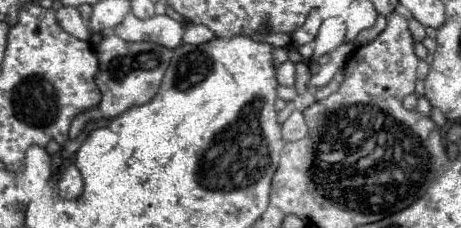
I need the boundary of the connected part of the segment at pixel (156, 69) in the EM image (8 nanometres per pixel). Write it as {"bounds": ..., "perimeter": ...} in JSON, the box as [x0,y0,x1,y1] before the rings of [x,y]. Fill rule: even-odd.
{"bounds":[69,35,171,139],"perimeter":[[[117,35],[103,37],[95,51],[99,57],[97,85],[101,89],[103,99],[101,99],[101,105],[97,107],[97,111],[81,113],[81,117],[77,117],[77,121],[73,121],[69,139],[75,139],[81,133],[81,129],[85,127],[85,123],[89,123],[89,121],[113,119],[113,117],[121,115],[123,111],[127,111],[129,107],[151,101],[161,85],[161,79],[165,75],[169,59],[171,59],[171,51],[157,43],[127,43],[127,41],[119,39]]]}

